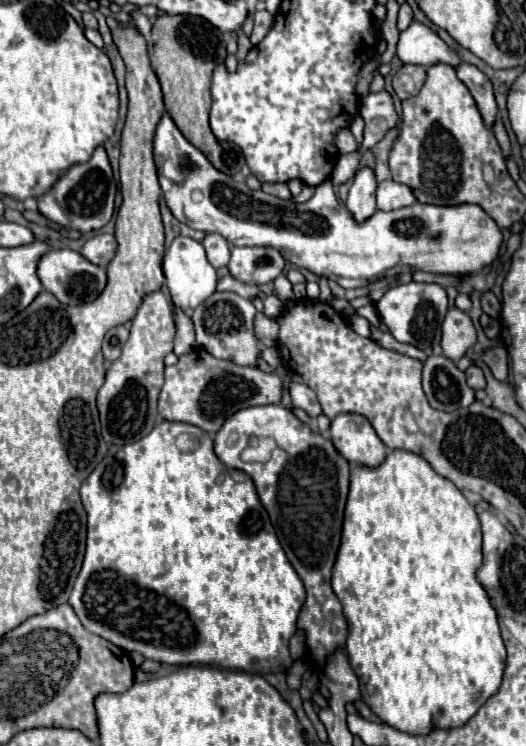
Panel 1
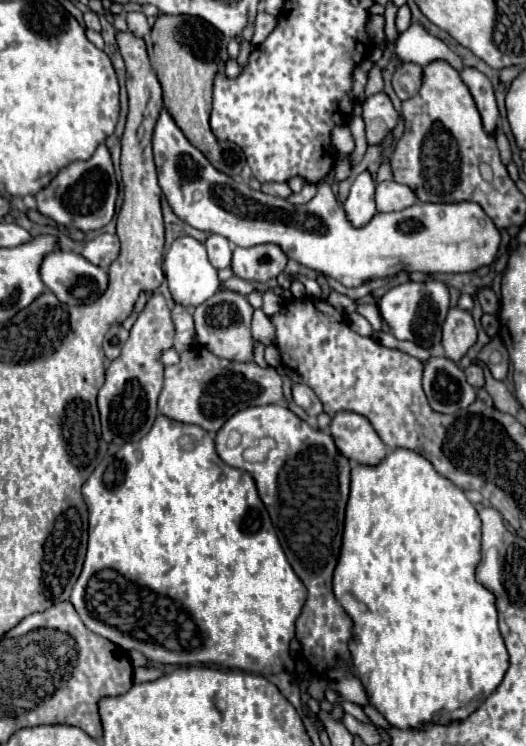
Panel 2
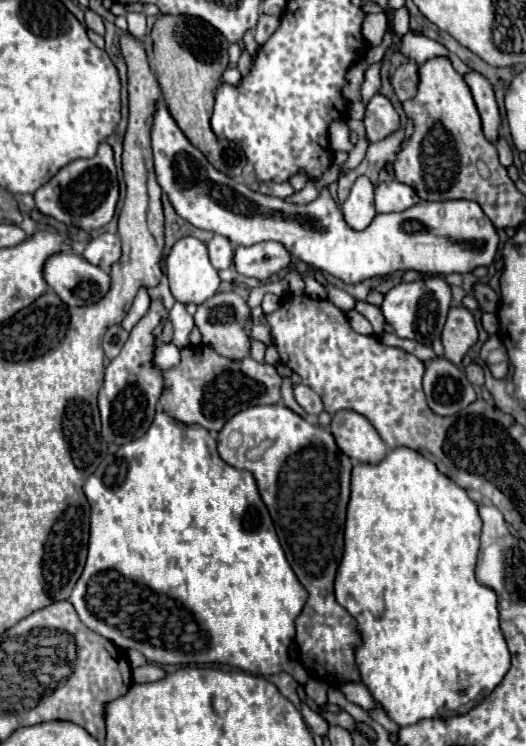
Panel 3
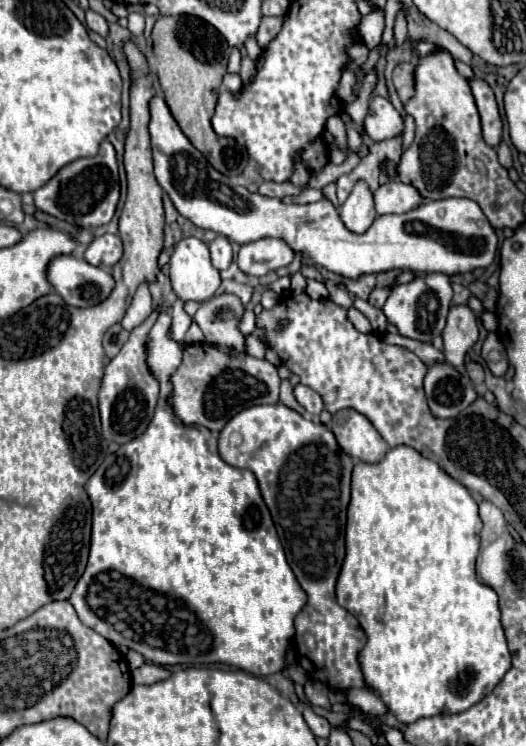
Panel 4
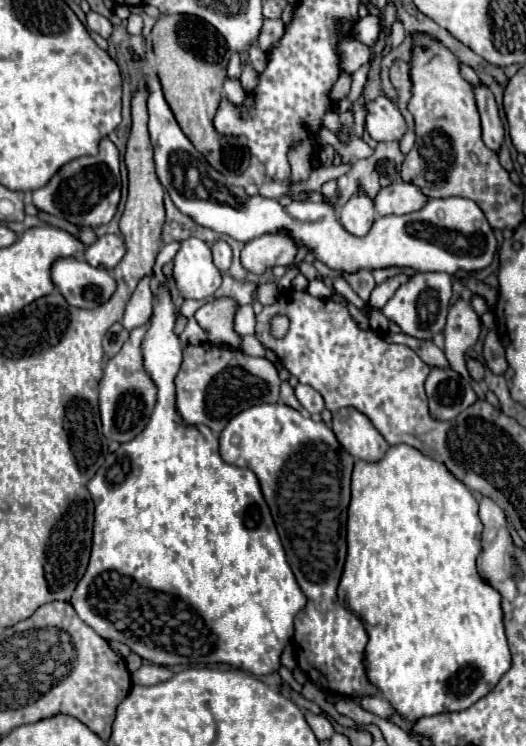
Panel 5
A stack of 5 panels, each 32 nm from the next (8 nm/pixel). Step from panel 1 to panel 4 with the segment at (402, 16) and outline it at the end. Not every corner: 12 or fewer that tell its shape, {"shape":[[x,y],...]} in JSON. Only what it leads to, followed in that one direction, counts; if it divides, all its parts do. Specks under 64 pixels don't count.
{"shape":[[402,12],[394,22],[394,44],[406,40],[406,20]]}

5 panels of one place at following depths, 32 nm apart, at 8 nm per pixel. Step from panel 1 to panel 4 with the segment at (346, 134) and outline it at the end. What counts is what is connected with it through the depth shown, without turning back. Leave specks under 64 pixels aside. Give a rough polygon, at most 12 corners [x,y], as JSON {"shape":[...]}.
{"shape":[[338,116],[328,118],[326,130],[336,138],[334,148],[346,148],[346,126]]}

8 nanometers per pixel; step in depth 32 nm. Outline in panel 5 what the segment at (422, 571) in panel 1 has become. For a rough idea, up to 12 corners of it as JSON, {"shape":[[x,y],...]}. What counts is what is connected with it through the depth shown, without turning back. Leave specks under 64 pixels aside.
{"shape":[[358,460],[338,588],[410,720],[510,668],[448,468]]}

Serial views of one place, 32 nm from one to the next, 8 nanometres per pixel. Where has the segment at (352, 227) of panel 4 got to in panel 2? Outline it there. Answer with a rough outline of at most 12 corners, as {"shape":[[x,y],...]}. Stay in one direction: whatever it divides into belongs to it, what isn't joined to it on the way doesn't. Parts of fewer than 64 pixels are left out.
{"shape":[[362,172],[344,202],[348,222],[366,226],[374,214],[376,182]]}

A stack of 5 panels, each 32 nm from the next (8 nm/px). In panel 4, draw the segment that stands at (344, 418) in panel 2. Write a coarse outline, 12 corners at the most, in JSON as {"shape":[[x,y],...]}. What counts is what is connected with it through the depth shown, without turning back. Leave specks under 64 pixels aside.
{"shape":[[352,408],[332,416],[332,432],[352,458],[376,462],[388,444]]}

